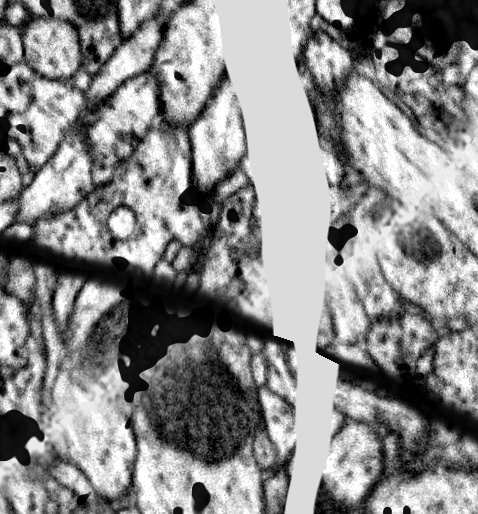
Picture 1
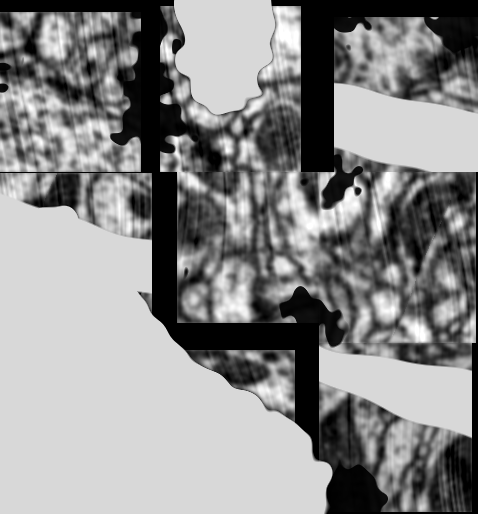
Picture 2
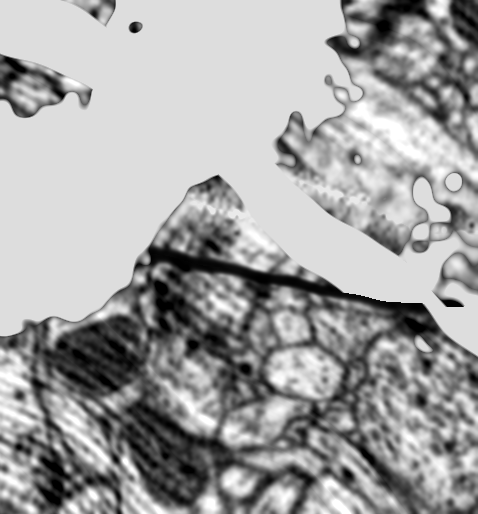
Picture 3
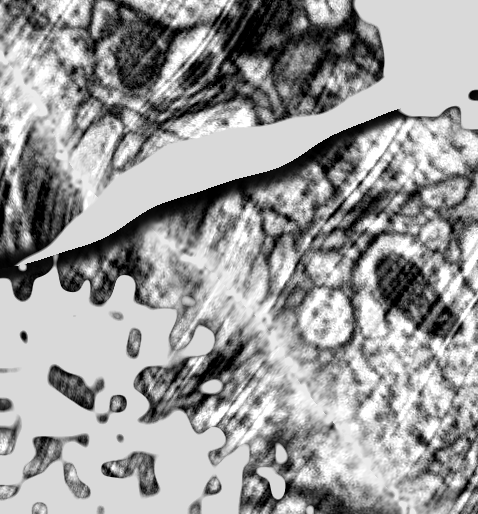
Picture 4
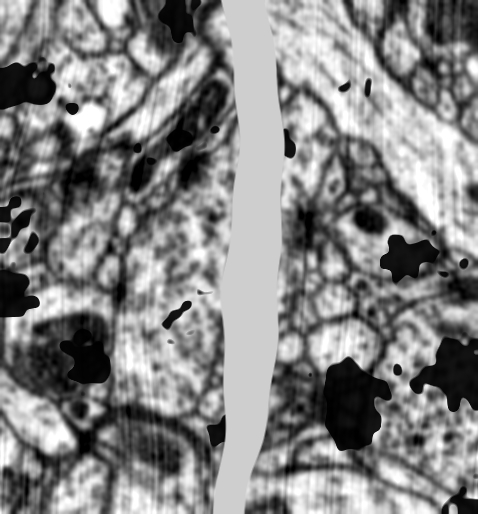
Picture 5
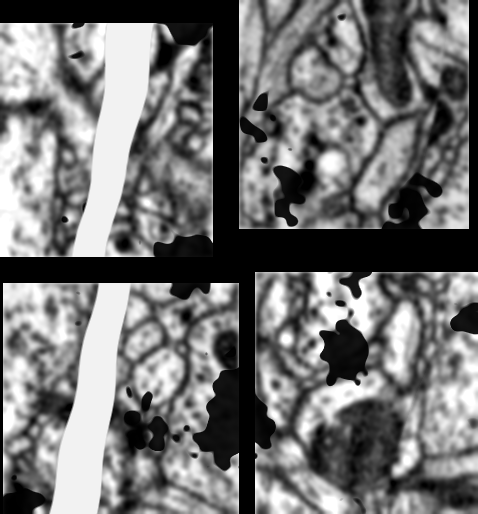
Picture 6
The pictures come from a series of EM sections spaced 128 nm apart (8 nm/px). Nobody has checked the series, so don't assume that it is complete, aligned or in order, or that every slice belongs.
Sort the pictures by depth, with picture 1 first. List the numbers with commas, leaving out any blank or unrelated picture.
1, 3, 5, 6, 4, 2

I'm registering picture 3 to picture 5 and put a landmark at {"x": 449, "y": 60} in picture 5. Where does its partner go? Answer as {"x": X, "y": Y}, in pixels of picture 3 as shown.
{"x": 473, "y": 77}

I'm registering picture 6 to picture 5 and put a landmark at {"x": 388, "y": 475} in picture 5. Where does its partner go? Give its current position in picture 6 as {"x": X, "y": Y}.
{"x": 199, "y": 500}

